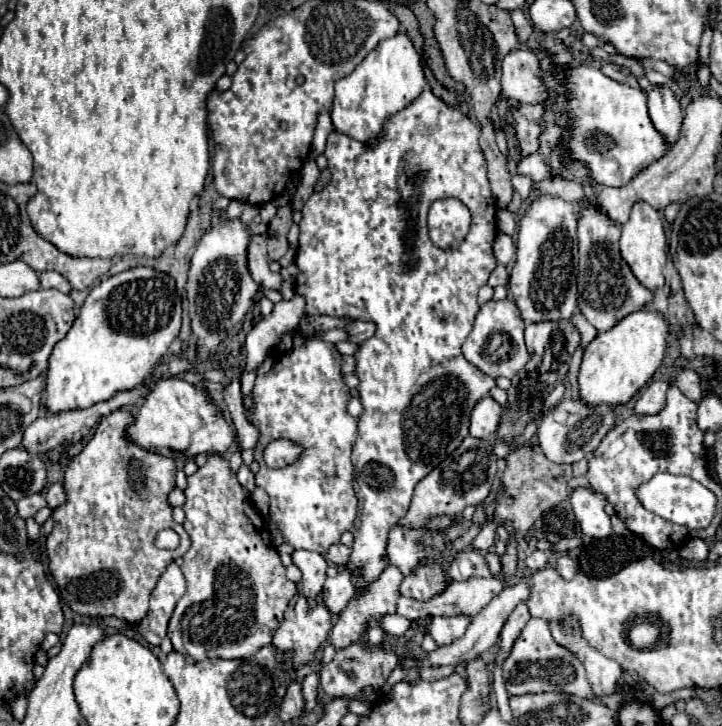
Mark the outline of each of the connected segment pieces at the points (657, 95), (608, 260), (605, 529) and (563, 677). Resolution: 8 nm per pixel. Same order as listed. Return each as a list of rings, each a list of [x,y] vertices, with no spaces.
[[[655,86],[647,94],[647,106],[655,130],[663,136],[667,146],[673,146],[679,138],[679,130],[683,122],[683,110],[679,106],[679,100],[669,88]]]
[[[583,200],[579,206],[579,310],[597,332],[605,332],[627,314],[643,310],[645,304],[653,300],[653,294],[639,284],[631,270],[627,270],[617,244],[619,228],[603,212],[591,206],[591,200]]]
[[[577,488],[571,494],[571,506],[581,532],[591,538],[607,538],[611,534],[611,520],[605,514],[605,496]]]
[[[531,618],[521,630],[519,638],[515,640],[509,656],[503,662],[503,680],[511,696],[537,694],[537,692],[565,692],[565,694],[575,694],[585,700],[595,698],[591,690],[591,682],[585,676],[583,662],[565,646],[557,644],[551,636],[549,622],[539,620],[539,618]]]

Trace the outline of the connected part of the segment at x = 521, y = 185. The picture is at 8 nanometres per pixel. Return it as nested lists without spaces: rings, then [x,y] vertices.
[[[513,176],[513,186],[520,194],[522,200],[529,198],[529,190],[531,190],[531,180],[525,176]]]

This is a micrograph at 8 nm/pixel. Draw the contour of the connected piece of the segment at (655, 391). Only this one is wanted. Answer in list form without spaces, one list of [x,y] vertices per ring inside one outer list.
[[[649,382],[637,398],[635,414],[657,414],[665,408],[665,394],[669,382]]]

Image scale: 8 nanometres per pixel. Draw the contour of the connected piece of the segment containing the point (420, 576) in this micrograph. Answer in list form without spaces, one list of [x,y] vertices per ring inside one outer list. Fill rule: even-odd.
[[[433,562],[427,566],[419,566],[419,570],[413,570],[409,576],[405,576],[399,586],[399,592],[401,596],[423,600],[431,598],[431,594],[439,594],[443,586],[447,586],[447,578],[441,570],[441,564]]]

